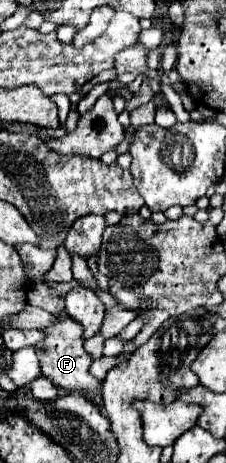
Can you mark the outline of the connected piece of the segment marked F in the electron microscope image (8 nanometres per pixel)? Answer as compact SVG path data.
M59 313L59 317L61 317L59 327L51 327L51 331L45 331L45 341L41 343L41 347L47 349L47 351L43 351L43 359L41 359L41 373L53 385L57 385L61 389L97 393L97 389L101 387L101 381L97 381L89 373L89 365L93 363L93 359L83 347L83 327L81 327L81 323L75 323L71 317L67 317L63 313Z

